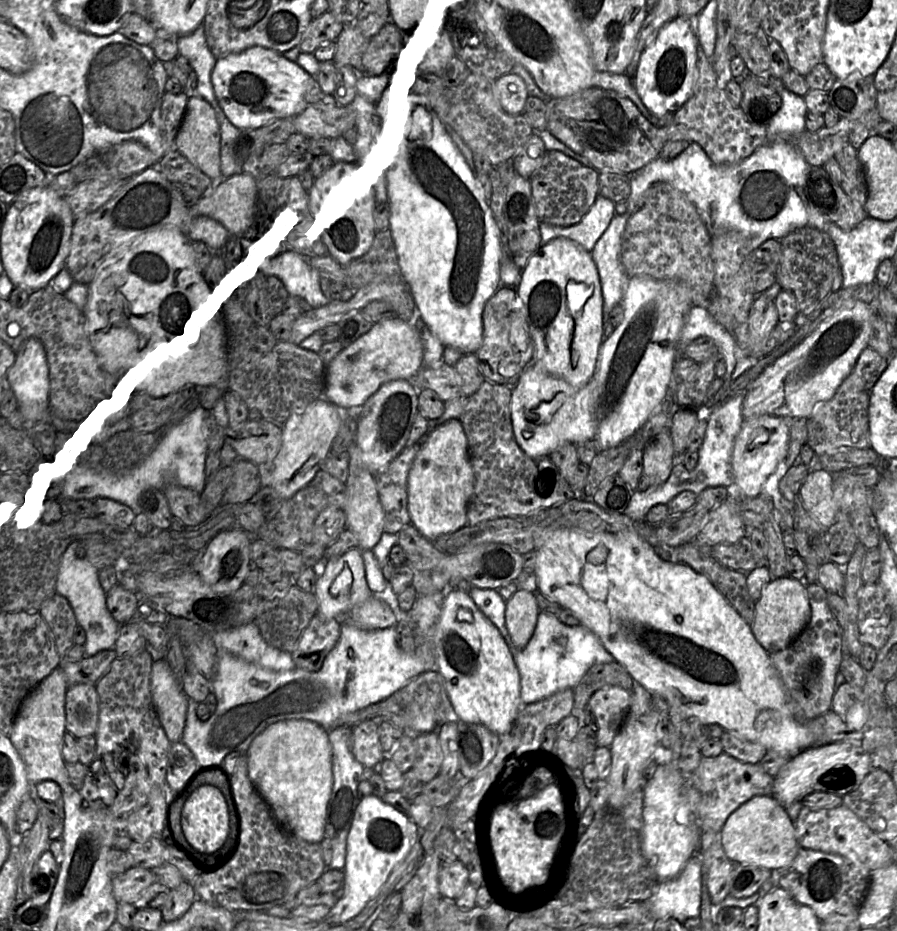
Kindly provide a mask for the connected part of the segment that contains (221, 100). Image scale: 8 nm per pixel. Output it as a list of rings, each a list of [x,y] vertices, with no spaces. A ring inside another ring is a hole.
[[[253,46],[217,59],[211,74],[211,82],[219,106],[229,121],[240,130],[256,129],[281,119],[296,117],[309,106],[307,94],[310,90],[320,87],[316,77],[311,76],[297,62],[261,46]]]

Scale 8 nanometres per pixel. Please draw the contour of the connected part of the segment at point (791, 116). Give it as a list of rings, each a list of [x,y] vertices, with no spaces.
[[[783,88],[780,92],[782,104],[771,116],[767,131],[772,135],[800,133],[805,129],[805,115],[808,112],[804,98]]]

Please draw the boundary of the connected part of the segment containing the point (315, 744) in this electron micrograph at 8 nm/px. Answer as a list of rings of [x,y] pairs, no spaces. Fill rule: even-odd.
[[[309,720],[279,721],[254,738],[246,755],[249,778],[281,828],[308,843],[319,844],[325,837],[326,809],[333,787],[332,748],[328,731]]]

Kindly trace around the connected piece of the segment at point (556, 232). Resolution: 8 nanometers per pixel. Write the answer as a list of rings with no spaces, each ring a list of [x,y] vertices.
[[[598,195],[587,214],[577,224],[555,226],[540,222],[541,245],[555,238],[564,237],[575,241],[591,253],[615,216],[615,203],[602,195]]]

